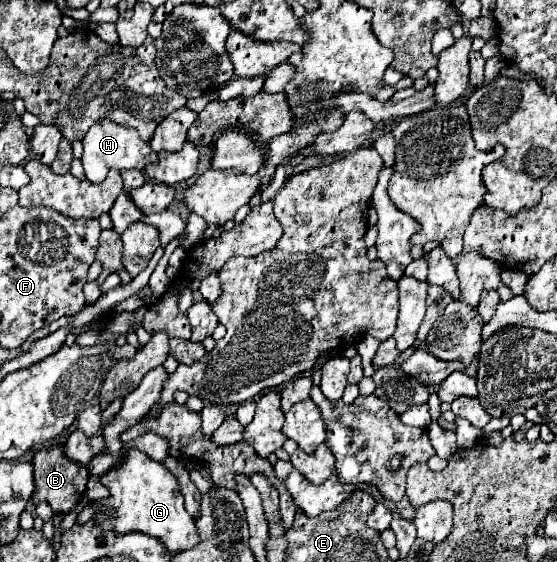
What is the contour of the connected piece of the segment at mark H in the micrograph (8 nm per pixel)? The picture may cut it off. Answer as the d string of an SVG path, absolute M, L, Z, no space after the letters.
M107 118L95 122L83 138L83 168L85 168L87 180L93 184L103 182L111 168L115 168L115 170L143 170L147 164L151 164L155 160L157 160L157 154L151 150L149 142L141 140L141 136L135 128L115 124Z

